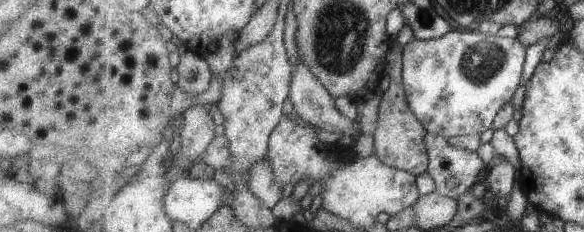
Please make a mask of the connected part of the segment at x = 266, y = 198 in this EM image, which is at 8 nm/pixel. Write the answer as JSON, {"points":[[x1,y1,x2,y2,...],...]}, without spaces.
{"points":[[265,156,261,162,257,162,251,168,249,188,251,188,251,192,253,192,258,203,269,209,275,208,275,205,282,200,282,188,279,186,279,182,275,180,275,172,269,156]]}

